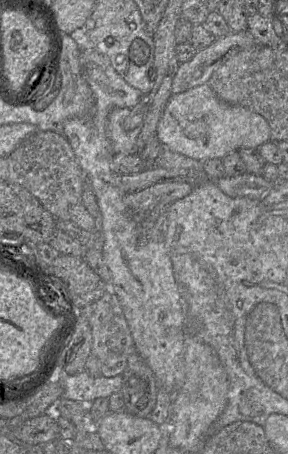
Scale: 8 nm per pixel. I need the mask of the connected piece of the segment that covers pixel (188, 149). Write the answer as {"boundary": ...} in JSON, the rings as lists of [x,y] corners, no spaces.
{"boundary":[[[206,83],[172,94],[159,119],[156,137],[171,151],[199,162],[219,158],[241,148],[258,148],[271,140],[270,127],[261,115],[221,100]]]}

